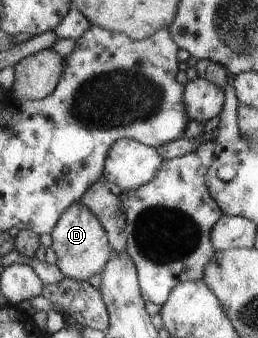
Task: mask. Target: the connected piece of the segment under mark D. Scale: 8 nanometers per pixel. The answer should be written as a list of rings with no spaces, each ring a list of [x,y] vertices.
[[[80,201],[71,204],[58,219],[52,229],[52,248],[56,252],[56,266],[65,277],[87,281],[91,276],[105,269],[112,247],[107,239],[104,227],[98,217]]]

